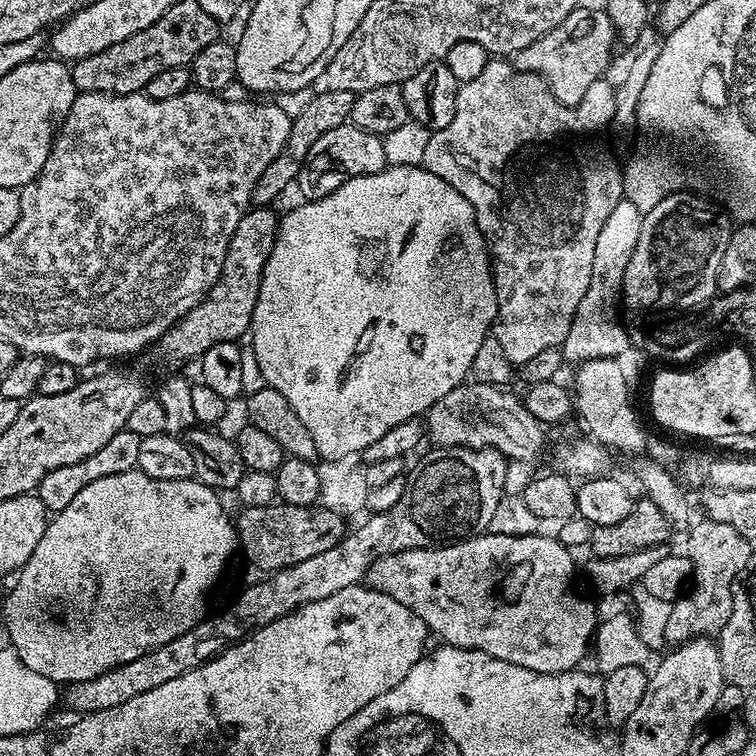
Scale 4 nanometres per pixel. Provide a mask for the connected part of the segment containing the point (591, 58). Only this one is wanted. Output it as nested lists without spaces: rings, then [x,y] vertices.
[[[573,7],[560,25],[548,34],[543,34],[536,42],[514,55],[514,68],[517,72],[532,72],[543,76],[548,89],[556,99],[568,108],[582,102],[582,94],[590,90],[595,80],[601,79],[612,60],[612,47],[618,44],[617,29],[603,7]]]

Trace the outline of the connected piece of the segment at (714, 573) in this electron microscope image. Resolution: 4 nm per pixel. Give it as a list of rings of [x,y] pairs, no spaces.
[[[701,518],[687,529],[688,549],[686,555],[692,562],[692,579],[685,595],[672,604],[670,618],[666,618],[665,641],[675,646],[696,640],[699,636],[715,637],[726,626],[730,610],[734,606],[732,597],[736,577],[750,562],[754,550],[753,541],[738,534],[734,526],[726,522]]]

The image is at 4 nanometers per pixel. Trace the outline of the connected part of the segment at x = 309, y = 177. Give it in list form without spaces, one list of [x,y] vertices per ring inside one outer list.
[[[352,123],[335,127],[318,138],[306,154],[304,166],[298,177],[298,184],[305,188],[309,197],[322,197],[342,186],[350,178],[358,178],[366,174],[378,174],[386,168],[383,139],[374,133],[359,129]]]

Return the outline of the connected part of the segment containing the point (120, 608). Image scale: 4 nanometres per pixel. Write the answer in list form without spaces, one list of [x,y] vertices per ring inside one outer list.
[[[133,470],[126,474],[110,474],[110,478],[98,478],[98,482],[90,482],[82,494],[78,494],[66,506],[66,510],[55,513],[49,519],[42,539],[30,554],[30,562],[20,569],[15,577],[16,585],[8,592],[4,600],[2,615],[8,628],[8,643],[17,652],[18,658],[31,670],[45,675],[57,686],[67,686],[74,682],[86,682],[106,674],[106,670],[114,670],[114,666],[122,666],[126,662],[134,662],[134,658],[142,658],[150,650],[158,646],[166,646],[166,642],[174,642],[186,630],[198,626],[205,619],[204,607],[208,604],[208,591],[216,584],[216,579],[224,572],[228,559],[238,552],[238,539],[233,517],[224,513],[224,504],[219,500],[217,489],[211,488],[195,478],[191,480],[159,480],[150,478],[146,473]]]

